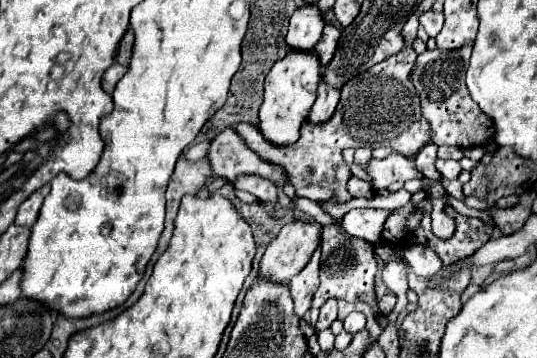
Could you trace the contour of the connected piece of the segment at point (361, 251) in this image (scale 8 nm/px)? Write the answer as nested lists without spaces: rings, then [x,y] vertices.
[[[326,225],[322,231],[322,257],[320,257],[320,287],[314,295],[312,307],[320,309],[324,301],[328,299],[344,299],[350,303],[356,301],[364,301],[372,307],[372,313],[378,321],[378,325],[384,329],[388,319],[378,311],[376,307],[376,295],[374,295],[374,275],[378,271],[378,263],[376,263],[376,253],[374,253],[374,245],[364,241],[364,239],[356,239],[346,235],[344,231],[340,231],[336,225]]]

